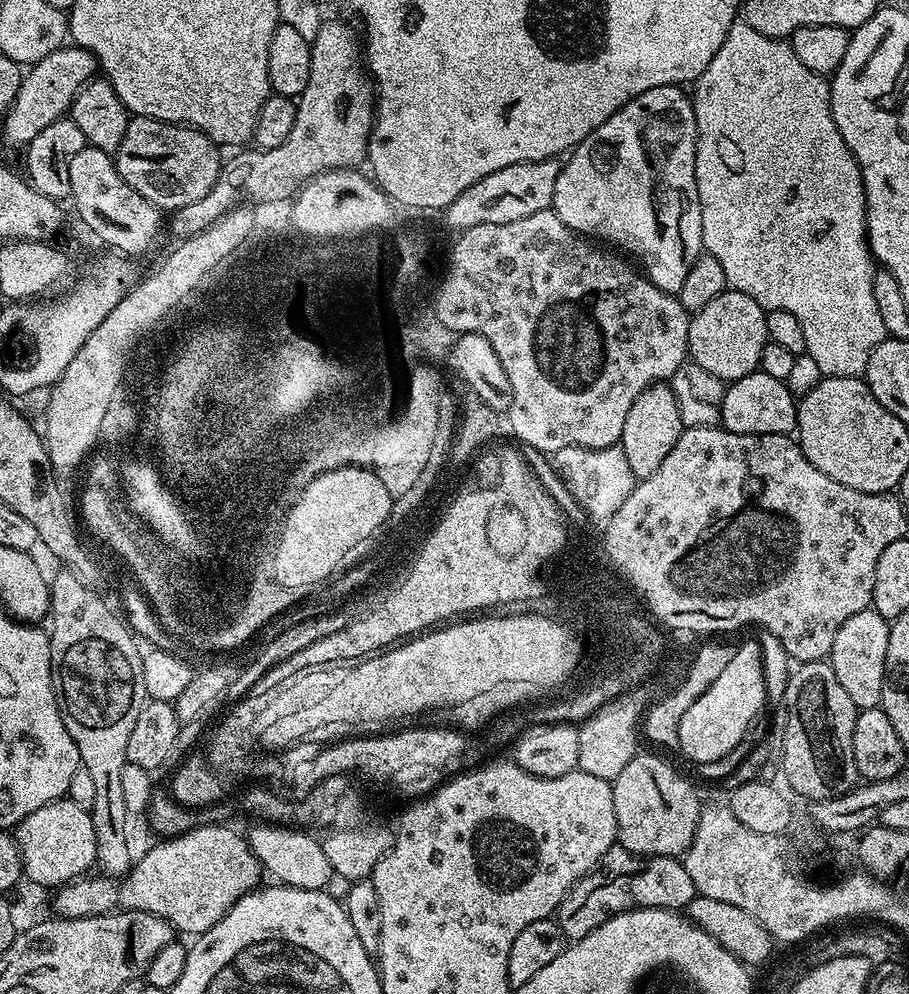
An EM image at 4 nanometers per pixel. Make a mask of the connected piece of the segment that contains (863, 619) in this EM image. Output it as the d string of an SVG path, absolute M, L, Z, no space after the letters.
M871 607L846 618L846 622L838 626L838 634L834 634L830 663L838 682L842 682L842 690L850 694L850 702L854 702L858 710L880 707L889 627L889 621Z

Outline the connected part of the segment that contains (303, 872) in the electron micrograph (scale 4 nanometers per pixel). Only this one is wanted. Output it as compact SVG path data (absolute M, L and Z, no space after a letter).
M267 822L253 823L253 828L246 832L246 839L250 850L258 858L261 869L273 876L275 883L290 888L301 888L302 890L324 890L333 872L330 861L326 859L326 850L319 839L307 836L307 831L296 826L281 826Z

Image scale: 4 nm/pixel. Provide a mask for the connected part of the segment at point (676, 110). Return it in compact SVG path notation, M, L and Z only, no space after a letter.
M674 84L646 90L622 105L610 118L606 118L606 122L602 122L602 126L595 128L583 142L571 149L570 155L567 157L569 160L563 161L558 178L554 182L554 198L551 207L551 211L556 212L558 218L562 218L562 222L566 222L566 226L570 226L570 230L579 232L581 236L591 238L593 241L603 242L605 245L627 254L639 265L649 282L669 294L680 293L682 282L686 282L686 274L690 274L690 266L694 266L694 262L700 257L704 247L702 206L698 202L698 182L696 181L696 115L692 109L689 93L686 94L684 91L683 87Z

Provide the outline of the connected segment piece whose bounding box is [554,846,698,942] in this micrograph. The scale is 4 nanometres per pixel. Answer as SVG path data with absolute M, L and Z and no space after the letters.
M613 846L606 850L599 864L566 893L554 916L564 932L565 941L586 938L602 922L631 908L687 909L697 895L690 874L686 874L683 859L675 856L635 856L630 850Z

